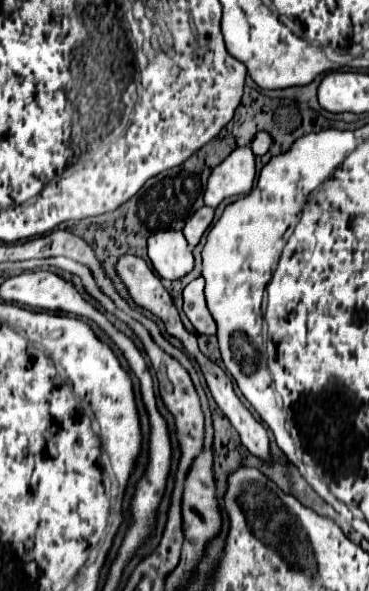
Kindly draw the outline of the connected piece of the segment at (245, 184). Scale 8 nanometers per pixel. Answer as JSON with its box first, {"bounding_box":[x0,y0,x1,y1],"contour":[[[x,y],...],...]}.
{"bounding_box":[205,147,255,207],"contour":[[[237,147],[221,165],[217,165],[207,181],[205,205],[217,207],[223,199],[247,195],[255,179],[255,155],[249,147]]]}

